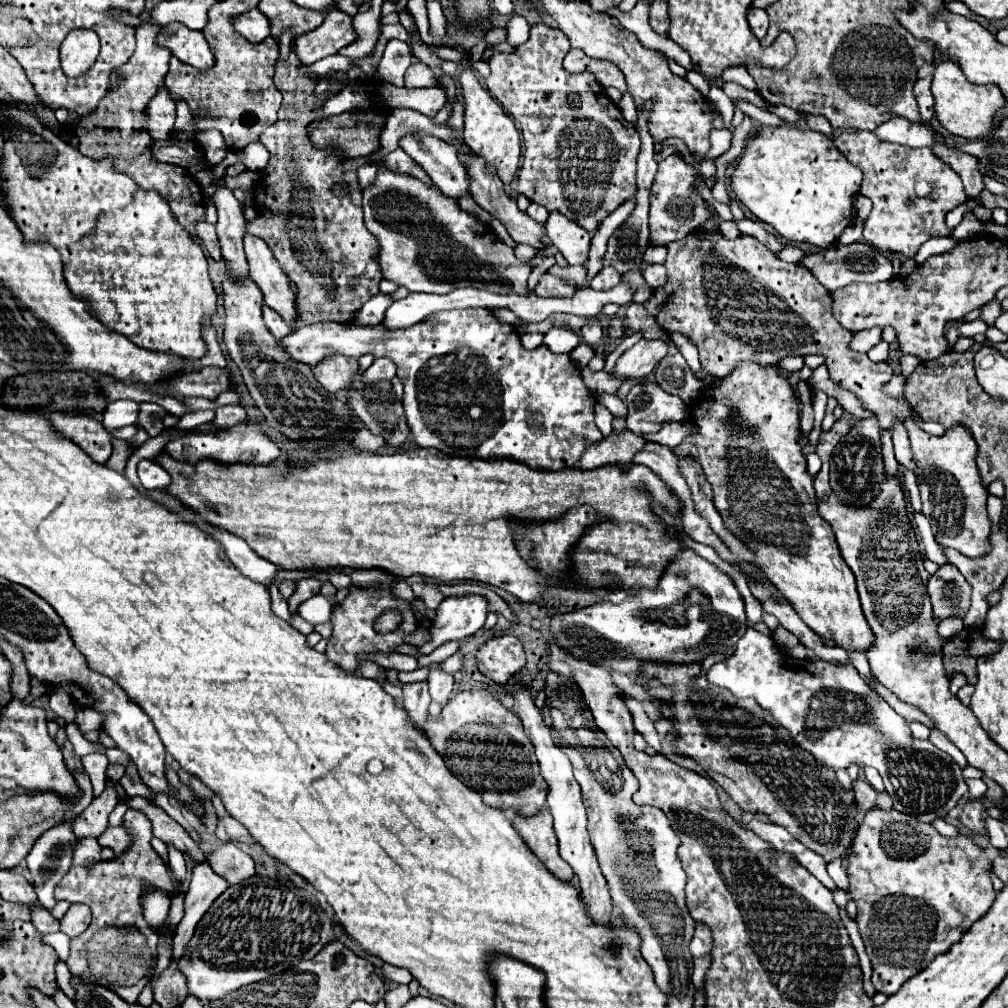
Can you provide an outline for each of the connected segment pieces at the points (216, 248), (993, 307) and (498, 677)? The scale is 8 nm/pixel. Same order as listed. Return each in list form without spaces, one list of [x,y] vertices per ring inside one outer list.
[[[196,222],[196,234],[198,238],[204,242],[208,254],[214,258],[214,260],[220,260],[222,254],[220,254],[220,244],[216,240],[216,230],[212,224],[208,222]]]
[[[990,300],[988,304],[984,304],[984,306],[980,308],[980,318],[982,318],[988,326],[994,326],[996,318],[998,318],[1002,312],[1004,312],[1004,310],[1002,310],[1002,304],[1000,304],[998,300]]]
[[[508,634],[488,640],[476,656],[480,672],[498,684],[506,684],[510,676],[518,674],[526,662],[520,640]]]

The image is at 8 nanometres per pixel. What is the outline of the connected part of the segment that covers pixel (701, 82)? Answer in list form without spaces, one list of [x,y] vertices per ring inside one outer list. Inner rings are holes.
[[[693,70],[688,71],[686,74],[686,80],[690,82],[704,97],[708,95],[709,85],[704,77]]]

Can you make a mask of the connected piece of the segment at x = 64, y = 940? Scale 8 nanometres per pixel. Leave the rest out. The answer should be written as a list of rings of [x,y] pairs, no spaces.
[[[62,932],[42,934],[42,938],[44,938],[44,942],[46,942],[46,944],[54,946],[59,959],[66,960],[66,958],[69,957],[70,938],[66,934]]]

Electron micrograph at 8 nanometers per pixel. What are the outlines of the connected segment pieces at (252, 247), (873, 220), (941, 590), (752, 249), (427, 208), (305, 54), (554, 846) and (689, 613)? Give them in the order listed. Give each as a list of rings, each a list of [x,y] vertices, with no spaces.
[[[246,230],[244,252],[248,258],[248,266],[250,266],[248,274],[262,290],[264,304],[276,310],[286,322],[290,322],[296,314],[296,308],[294,308],[296,294],[288,288],[288,278],[282,272],[276,258],[272,256],[268,244],[262,238]]]
[[[864,130],[842,132],[834,138],[836,148],[862,170],[864,180],[860,194],[874,202],[874,208],[864,222],[864,240],[880,252],[892,252],[898,256],[914,258],[920,244],[932,236],[948,236],[950,228],[944,216],[966,202],[962,180],[948,164],[938,160],[930,148],[908,148],[902,144],[882,142],[874,134]]]
[[[942,564],[936,574],[930,576],[928,596],[932,600],[934,616],[938,620],[950,616],[964,616],[970,608],[972,586],[952,564]]]
[[[708,204],[712,216],[684,240],[668,244],[666,270],[668,280],[662,288],[656,288],[652,296],[644,302],[644,308],[658,320],[658,324],[666,332],[684,334],[698,350],[704,372],[724,378],[734,372],[734,368],[742,362],[752,362],[758,366],[770,366],[786,356],[806,356],[820,354],[826,358],[826,368],[830,378],[844,390],[856,394],[862,402],[864,410],[872,410],[882,428],[890,428],[894,418],[906,420],[914,414],[910,404],[904,400],[894,400],[882,394],[882,384],[892,378],[892,366],[888,362],[872,362],[864,352],[854,352],[848,344],[854,338],[852,330],[846,330],[832,316],[832,296],[830,292],[816,280],[816,276],[804,268],[802,264],[790,264],[780,260],[774,252],[770,252],[762,242],[752,236],[738,236],[736,240],[728,240],[720,234],[720,216],[712,204]]]
[[[380,172],[372,186],[364,190],[364,222],[380,244],[378,264],[386,280],[408,288],[410,292],[448,294],[456,288],[482,288],[494,294],[522,294],[528,296],[530,264],[516,258],[514,250],[502,244],[492,228],[458,208],[458,202],[446,198],[436,186],[426,186],[414,176],[398,172]]]
[[[332,10],[318,28],[296,36],[294,52],[302,64],[310,66],[320,58],[336,54],[340,48],[354,42],[354,38],[356,34],[352,28],[352,16]]]
[[[548,810],[538,812],[536,816],[520,816],[516,814],[514,820],[516,830],[520,832],[522,840],[534,852],[534,856],[548,866],[548,870],[562,882],[570,882],[574,872],[572,868],[560,858],[558,854],[558,840],[552,828],[552,814]]]
[[[688,548],[688,552],[684,552],[684,556],[680,556],[680,560],[672,564],[672,568],[668,568],[664,588],[658,588],[654,592],[640,588],[628,592],[620,604],[612,604],[606,600],[574,612],[550,616],[548,634],[570,656],[584,660],[588,664],[598,664],[598,666],[604,664],[604,668],[612,672],[620,672],[636,678],[642,674],[640,670],[646,662],[694,664],[706,660],[710,654],[716,654],[724,646],[736,648],[746,628],[748,622],[744,614],[744,602],[730,576],[726,576],[714,564],[710,564],[708,560],[704,560],[694,550]]]

